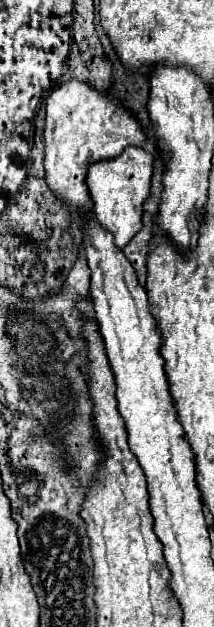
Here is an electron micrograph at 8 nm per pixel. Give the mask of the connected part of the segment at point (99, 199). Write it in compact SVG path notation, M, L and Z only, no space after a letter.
M138 146L126 148L114 160L96 162L88 170L86 184L94 200L94 214L98 222L104 226L104 230L108 230L114 236L114 244L120 250L142 228L144 204L150 198L150 190L152 190L152 172L154 172L154 156Z

